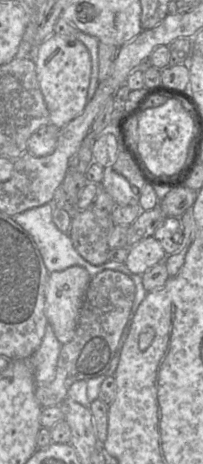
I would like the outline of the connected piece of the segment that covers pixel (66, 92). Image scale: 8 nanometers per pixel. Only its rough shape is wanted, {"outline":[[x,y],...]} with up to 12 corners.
{"outline":[[52,34],[34,54],[59,129],[85,109],[91,57],[75,36]]}

